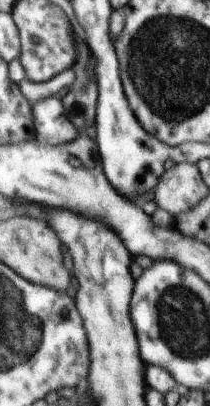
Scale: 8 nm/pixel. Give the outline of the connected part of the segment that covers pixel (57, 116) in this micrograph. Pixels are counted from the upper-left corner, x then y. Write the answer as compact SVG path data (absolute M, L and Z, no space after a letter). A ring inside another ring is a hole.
M51 96L32 104L32 116L35 129L39 131L37 137L51 145L69 143L77 137L77 127L67 119L59 96Z

